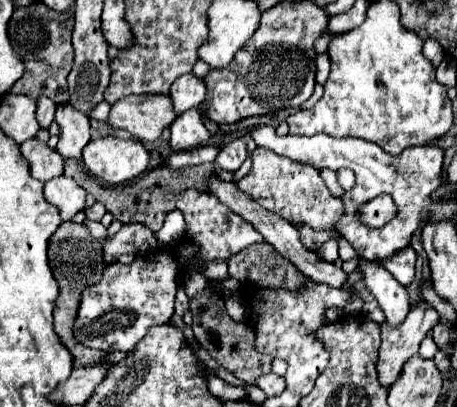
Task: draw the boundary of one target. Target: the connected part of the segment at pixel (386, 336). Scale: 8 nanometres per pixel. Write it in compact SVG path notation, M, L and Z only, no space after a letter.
M421 280L421 284L419 284L419 300L415 302L415 306L411 308L411 312L407 314L405 322L403 322L399 328L395 328L393 332L389 332L389 326L387 326L385 322L381 324L381 340L383 340L383 342L381 342L381 350L379 350L377 372L379 372L379 380L383 380L383 386L391 386L391 384L397 380L397 376L399 376L403 364L405 364L413 354L417 354L421 340L429 334L429 330L433 330L433 326L435 326L437 322L439 322L439 314L437 314L437 310L423 298L423 280Z

